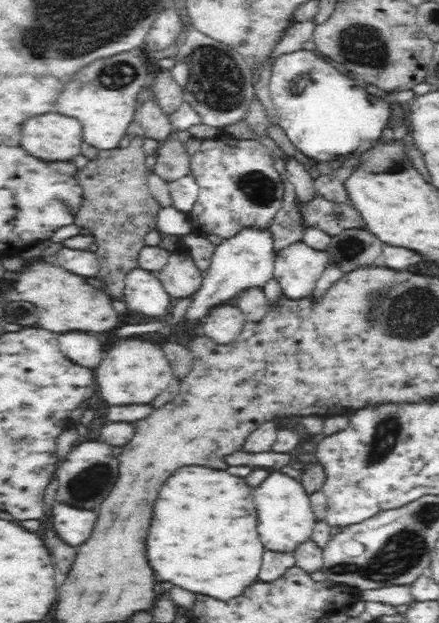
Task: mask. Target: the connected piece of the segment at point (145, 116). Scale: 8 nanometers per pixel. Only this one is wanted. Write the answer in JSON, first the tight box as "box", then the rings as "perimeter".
{"box":[135,97,175,143],"perimeter":[[[151,97],[136,109],[135,120],[139,123],[143,134],[159,143],[175,132],[169,116],[164,113],[159,103]]]}

